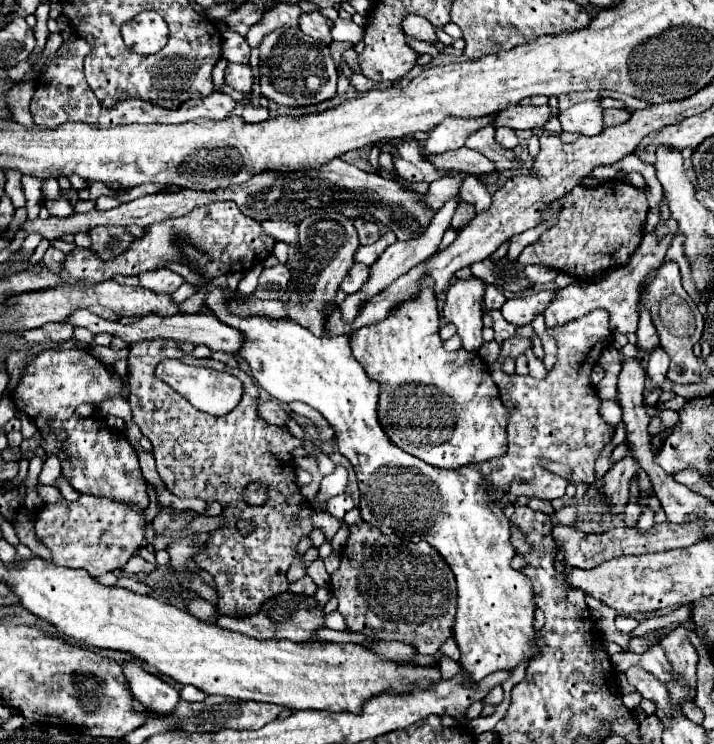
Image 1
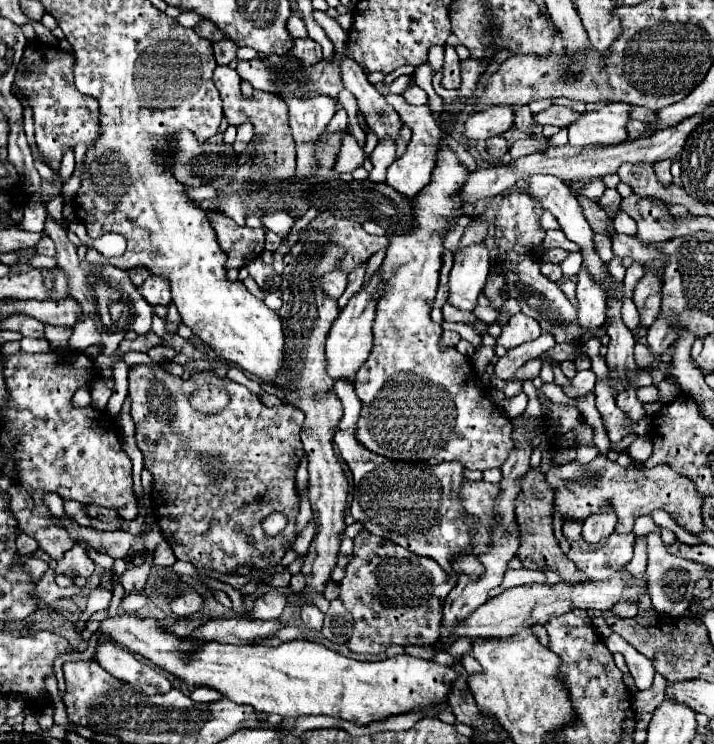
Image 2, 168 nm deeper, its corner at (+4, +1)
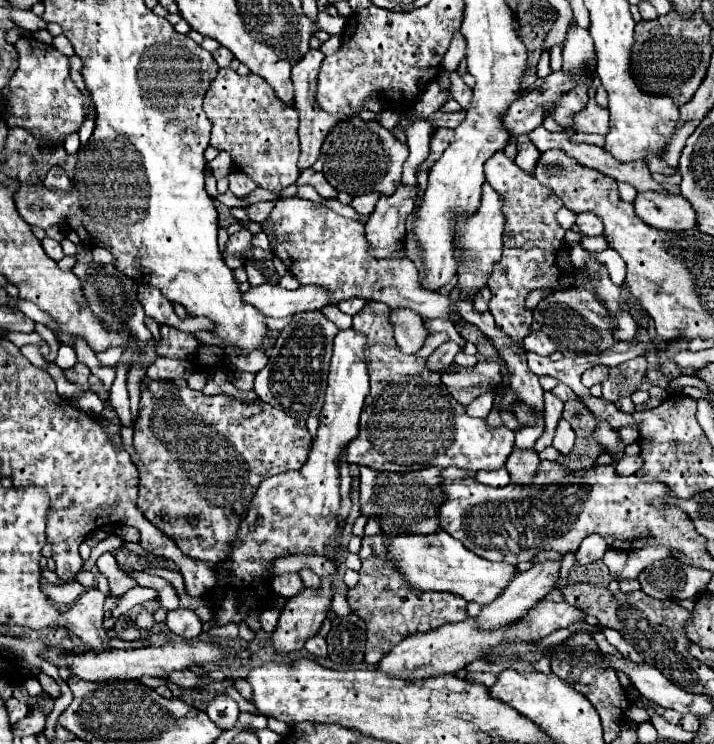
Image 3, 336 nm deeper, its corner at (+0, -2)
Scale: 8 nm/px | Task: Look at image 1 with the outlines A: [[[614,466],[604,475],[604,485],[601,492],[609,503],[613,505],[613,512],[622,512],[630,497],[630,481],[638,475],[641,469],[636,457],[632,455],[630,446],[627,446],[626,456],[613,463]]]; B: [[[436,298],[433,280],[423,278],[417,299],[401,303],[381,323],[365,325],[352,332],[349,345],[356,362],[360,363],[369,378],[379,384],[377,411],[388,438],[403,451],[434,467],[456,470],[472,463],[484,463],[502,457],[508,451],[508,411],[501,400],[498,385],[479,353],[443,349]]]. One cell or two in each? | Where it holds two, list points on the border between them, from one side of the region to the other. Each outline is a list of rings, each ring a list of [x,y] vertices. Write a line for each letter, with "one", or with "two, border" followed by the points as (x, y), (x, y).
A: one
B: one

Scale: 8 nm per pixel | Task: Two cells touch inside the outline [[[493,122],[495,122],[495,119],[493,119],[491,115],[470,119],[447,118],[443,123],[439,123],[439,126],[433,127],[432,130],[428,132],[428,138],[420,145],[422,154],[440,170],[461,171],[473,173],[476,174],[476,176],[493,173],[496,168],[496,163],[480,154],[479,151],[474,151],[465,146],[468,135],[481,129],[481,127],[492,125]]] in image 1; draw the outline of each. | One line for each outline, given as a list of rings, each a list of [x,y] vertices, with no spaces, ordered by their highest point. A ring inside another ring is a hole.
[[[491,115],[470,119],[447,118],[428,132],[428,138],[420,145],[422,154],[427,157],[460,149],[465,146],[468,135],[481,127],[492,125],[493,122],[495,119]]]
[[[466,146],[445,151],[444,153],[439,153],[439,155],[430,155],[426,158],[435,164],[437,169],[473,173],[476,176],[488,175],[493,173],[496,168],[496,163],[492,162],[491,159]]]

